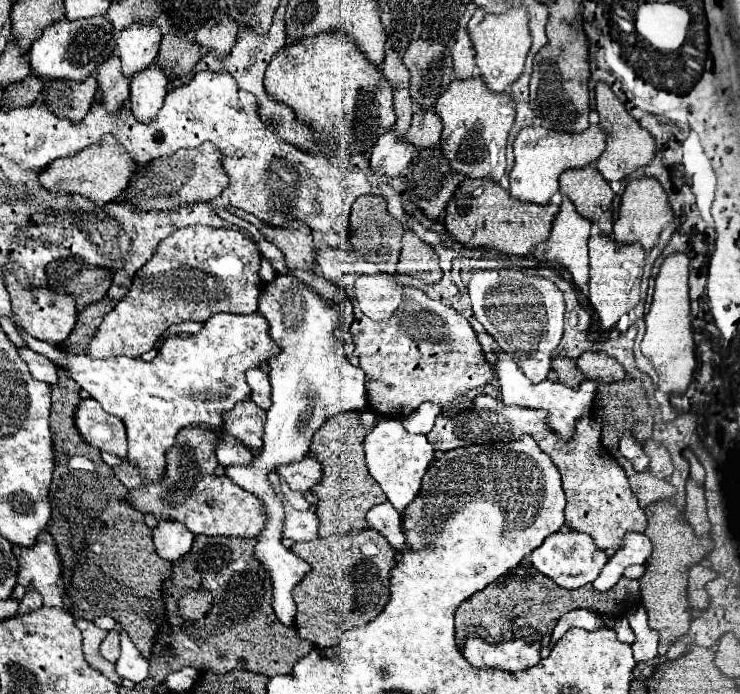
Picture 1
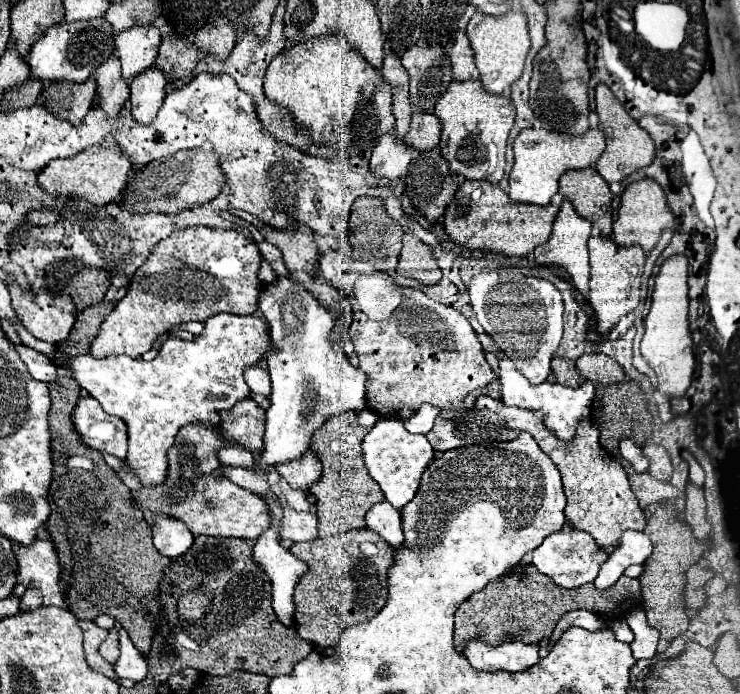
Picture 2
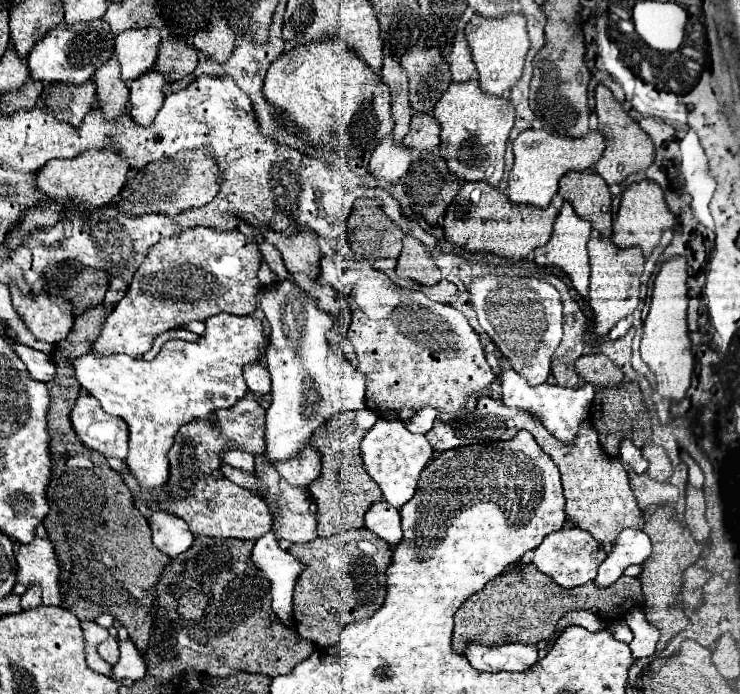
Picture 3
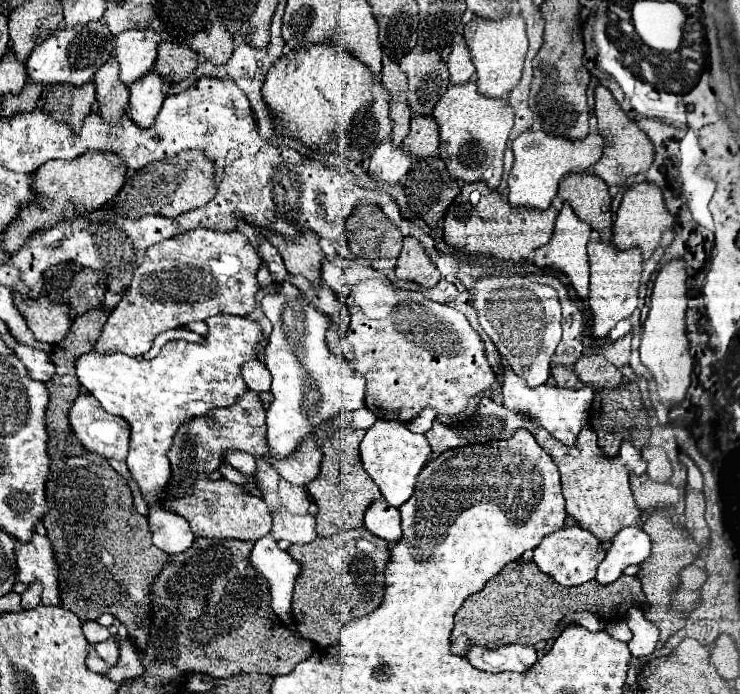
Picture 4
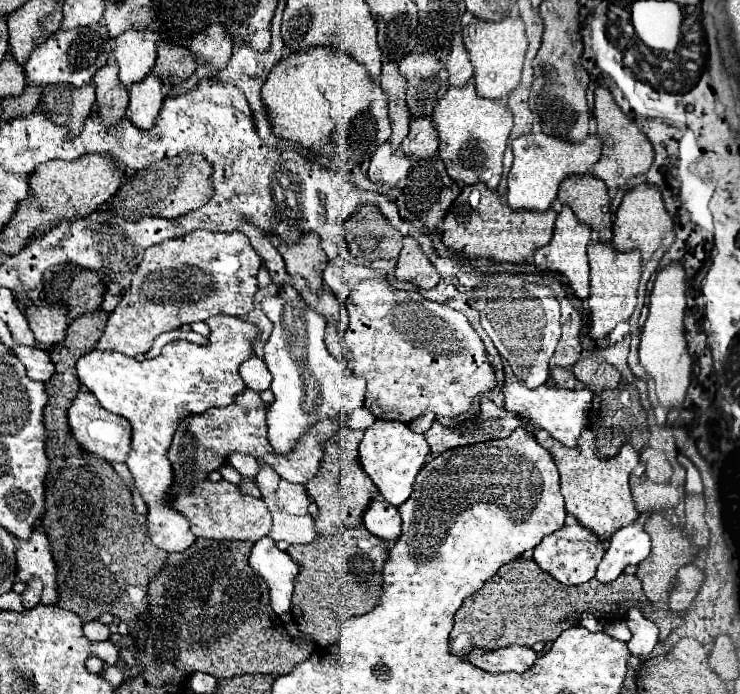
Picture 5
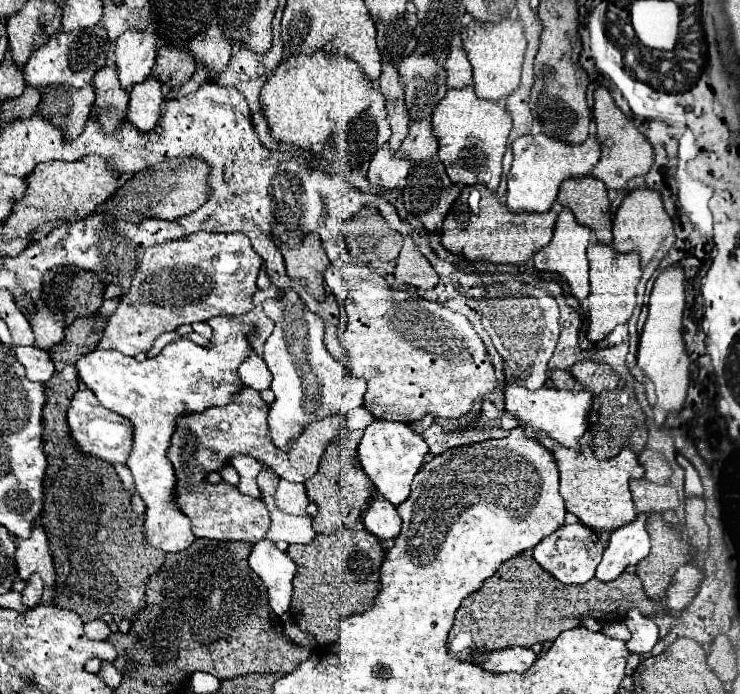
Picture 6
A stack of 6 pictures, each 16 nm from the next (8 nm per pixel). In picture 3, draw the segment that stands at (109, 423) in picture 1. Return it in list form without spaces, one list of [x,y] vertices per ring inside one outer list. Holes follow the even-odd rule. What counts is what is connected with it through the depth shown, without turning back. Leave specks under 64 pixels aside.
[[[80,396],[76,400],[76,406],[72,410],[72,426],[82,444],[90,450],[126,460],[128,426],[122,418],[106,414],[96,398]]]

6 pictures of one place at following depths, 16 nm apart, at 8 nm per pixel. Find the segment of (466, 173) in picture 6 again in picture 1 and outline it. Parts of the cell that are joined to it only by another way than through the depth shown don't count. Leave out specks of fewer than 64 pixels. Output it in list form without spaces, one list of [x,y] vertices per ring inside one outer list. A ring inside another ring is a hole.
[[[472,76],[472,80],[452,80],[448,90],[436,102],[436,114],[444,124],[440,146],[444,156],[450,160],[452,170],[498,182],[504,176],[506,138],[516,114],[516,102],[512,102],[512,96],[506,92],[488,92],[480,76]]]

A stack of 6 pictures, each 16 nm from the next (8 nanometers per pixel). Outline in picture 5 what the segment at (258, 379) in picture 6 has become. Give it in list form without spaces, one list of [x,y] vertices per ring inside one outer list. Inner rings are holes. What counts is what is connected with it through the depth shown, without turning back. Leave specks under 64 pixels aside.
[[[252,356],[250,362],[240,366],[240,376],[246,387],[261,393],[270,389],[272,376],[266,365],[258,356]]]

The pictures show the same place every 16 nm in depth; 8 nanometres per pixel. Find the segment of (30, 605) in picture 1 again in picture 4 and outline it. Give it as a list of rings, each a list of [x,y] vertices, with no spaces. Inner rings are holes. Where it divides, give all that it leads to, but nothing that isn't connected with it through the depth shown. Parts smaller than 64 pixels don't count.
[[[34,582],[34,584],[30,584],[28,588],[26,588],[26,592],[22,594],[22,608],[24,610],[32,610],[32,608],[36,608],[38,604],[40,604],[40,584],[38,582]]]

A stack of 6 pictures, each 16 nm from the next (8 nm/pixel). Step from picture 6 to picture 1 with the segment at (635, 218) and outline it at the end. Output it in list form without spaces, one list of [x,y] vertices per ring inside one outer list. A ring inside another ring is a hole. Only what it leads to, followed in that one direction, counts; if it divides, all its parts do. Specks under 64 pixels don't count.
[[[642,176],[638,180],[630,180],[622,194],[618,220],[614,222],[614,240],[620,244],[640,242],[646,250],[650,250],[656,244],[660,230],[672,224],[672,220],[674,220],[674,212],[668,204],[668,194],[664,192],[662,184],[656,178]]]

